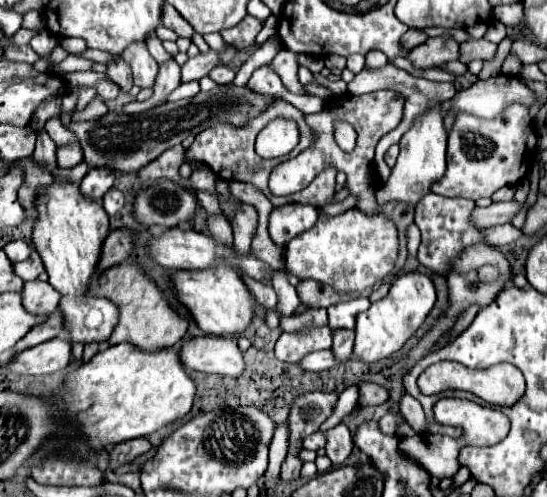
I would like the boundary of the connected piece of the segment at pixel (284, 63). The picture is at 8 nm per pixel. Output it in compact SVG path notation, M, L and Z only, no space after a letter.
M283 48L267 66L279 74L279 78L283 80L287 90L291 90L293 94L305 94L305 90L303 90L303 86L299 84L299 78L297 78L297 68L299 68L297 54Z

